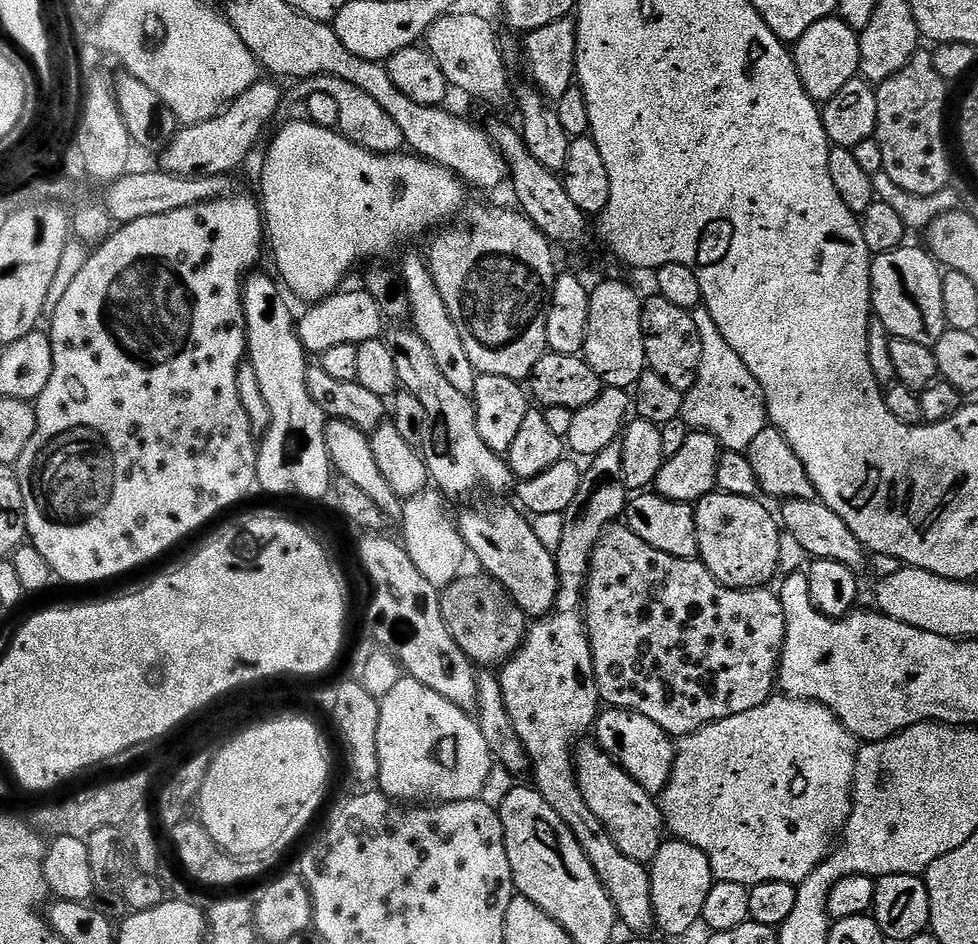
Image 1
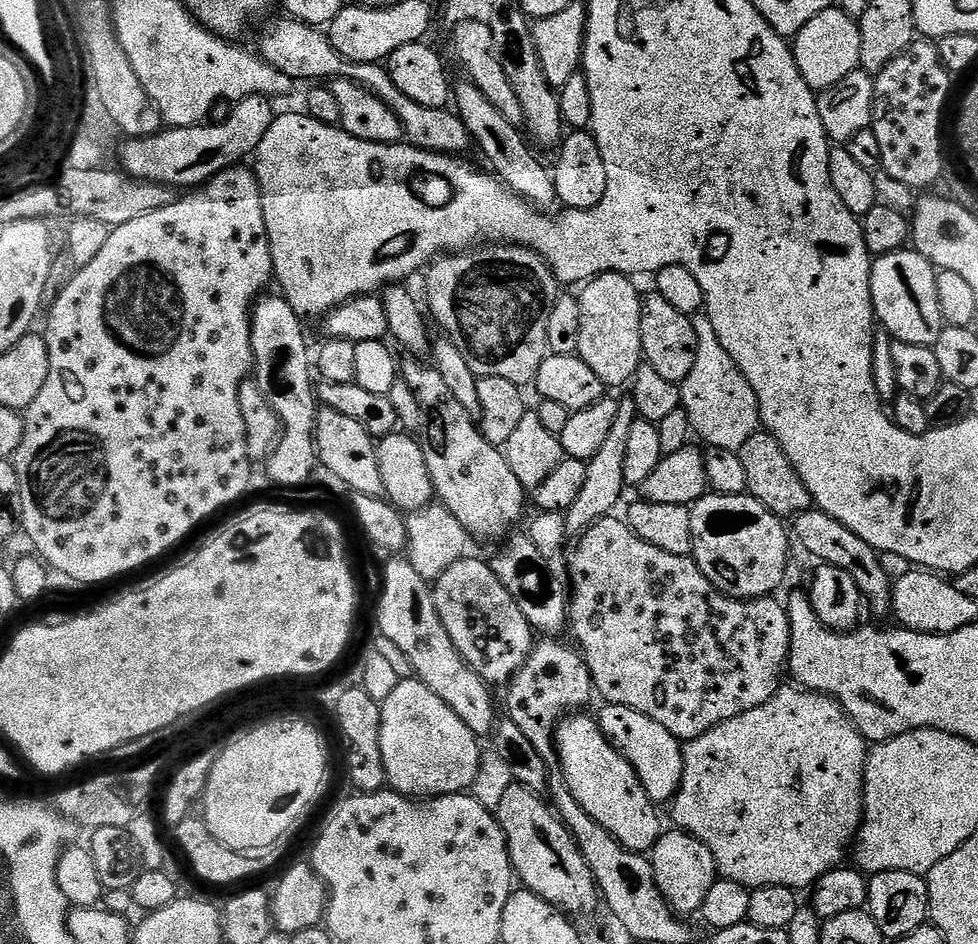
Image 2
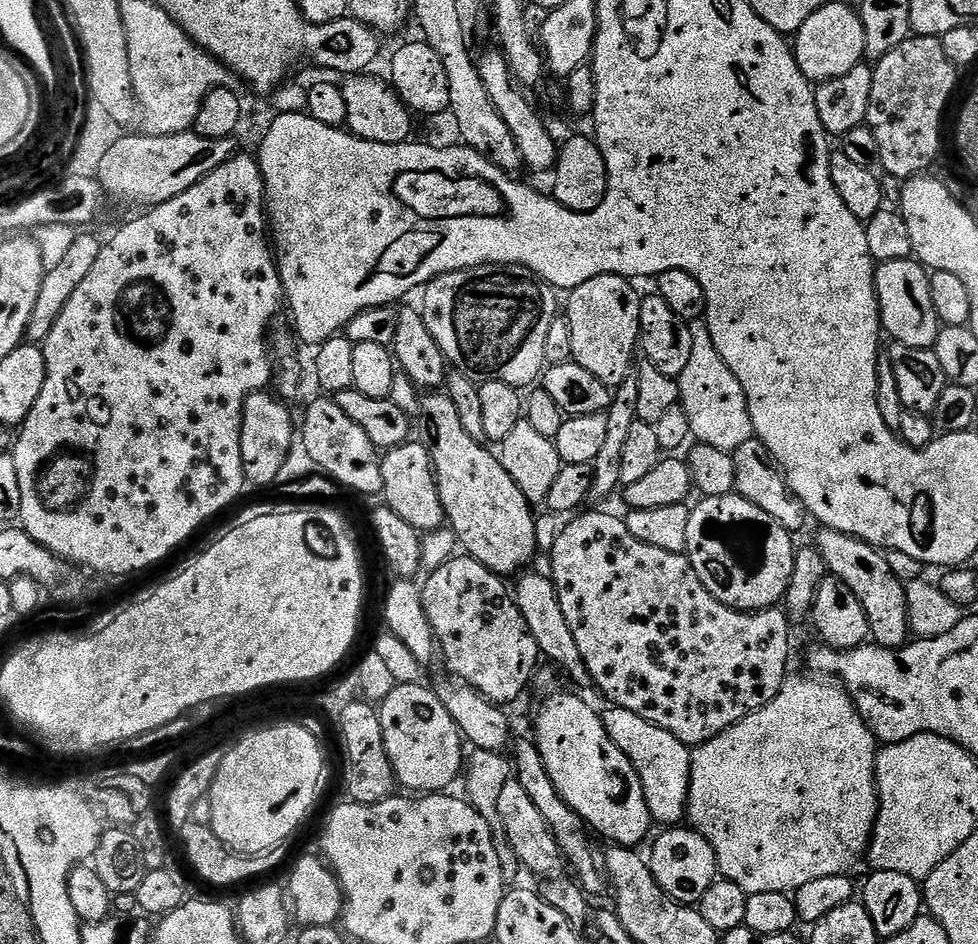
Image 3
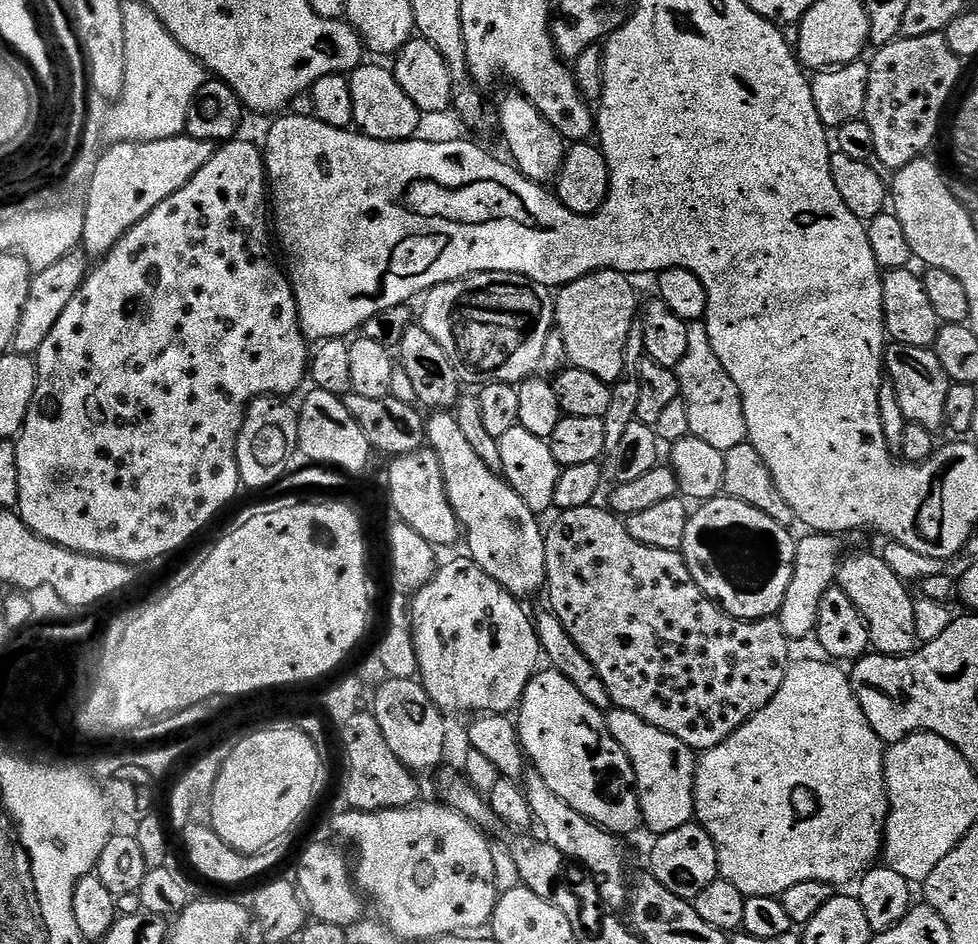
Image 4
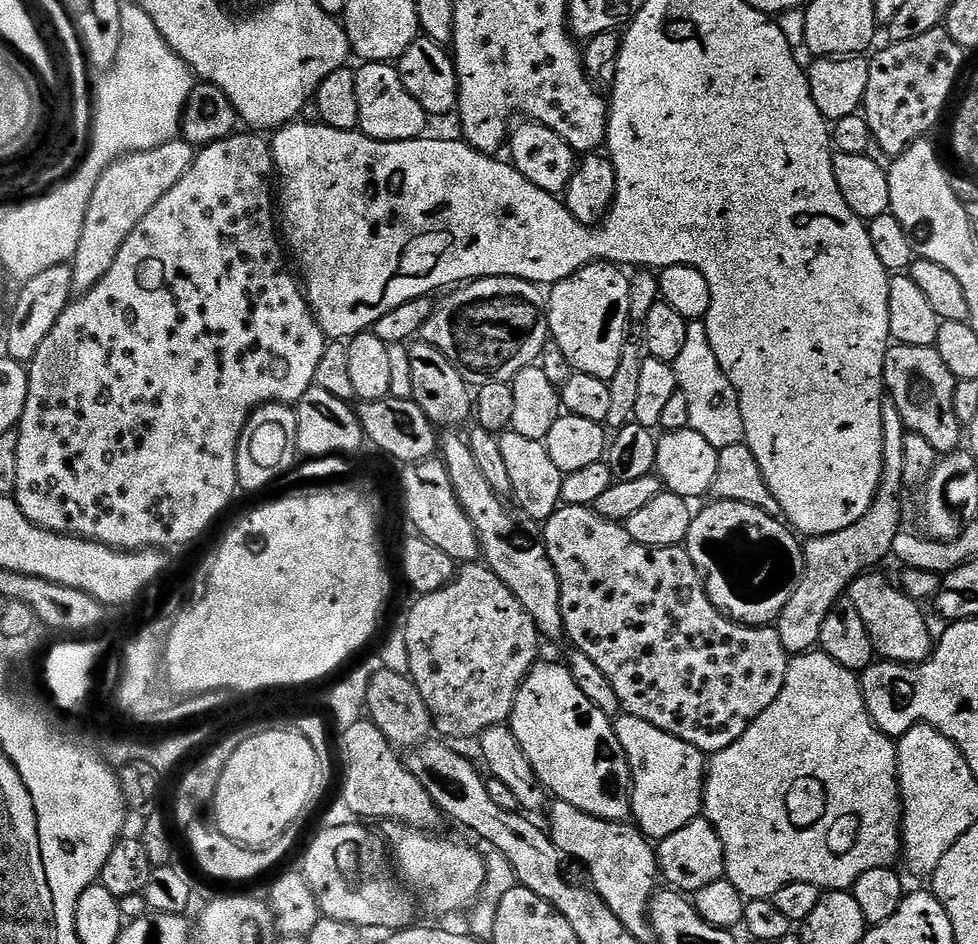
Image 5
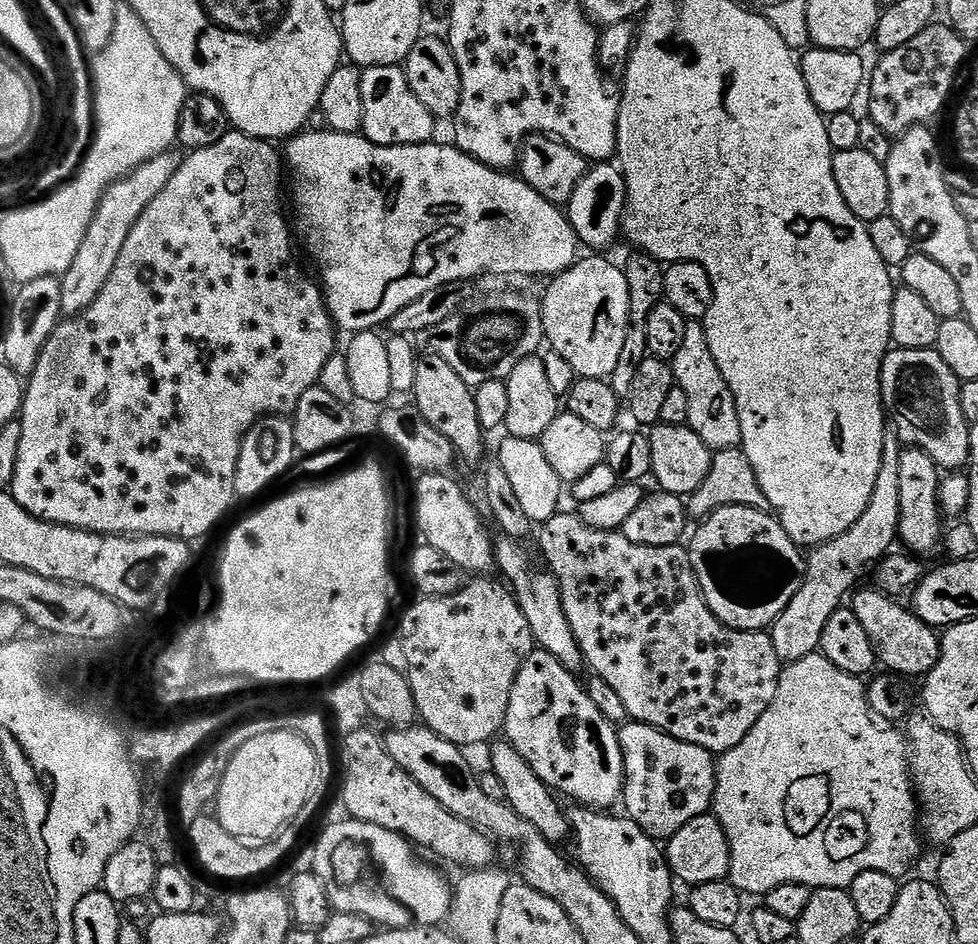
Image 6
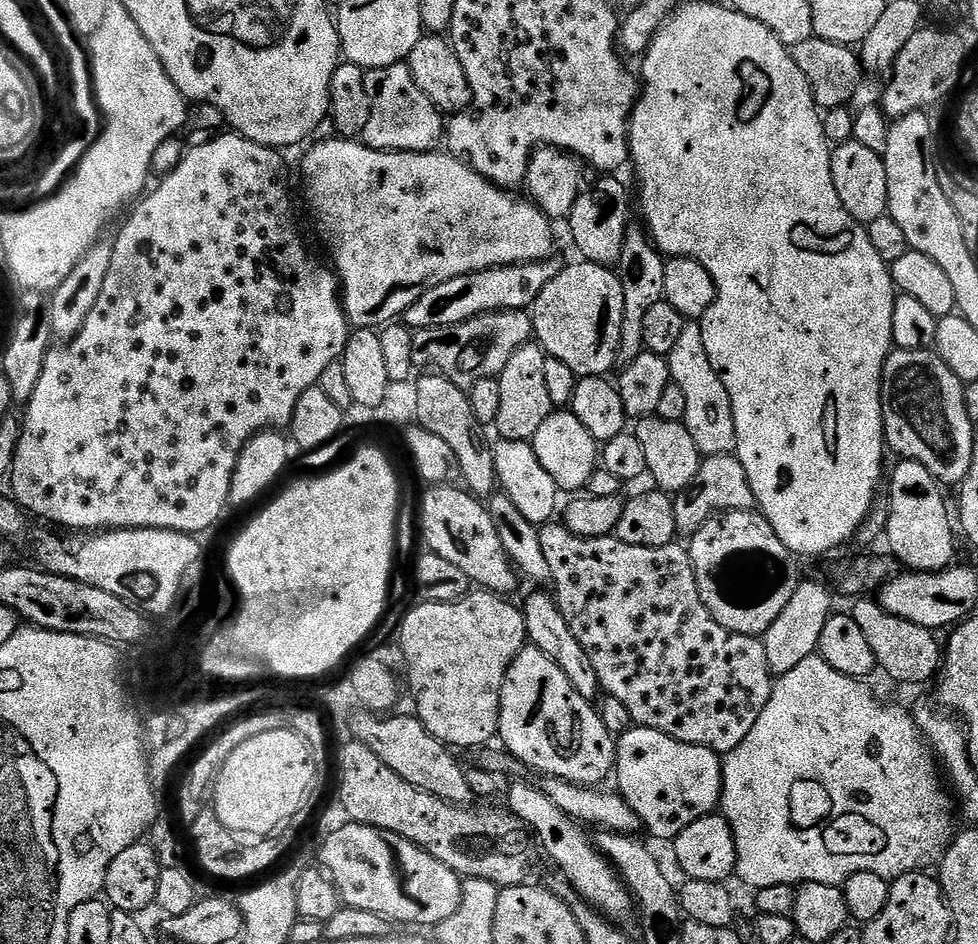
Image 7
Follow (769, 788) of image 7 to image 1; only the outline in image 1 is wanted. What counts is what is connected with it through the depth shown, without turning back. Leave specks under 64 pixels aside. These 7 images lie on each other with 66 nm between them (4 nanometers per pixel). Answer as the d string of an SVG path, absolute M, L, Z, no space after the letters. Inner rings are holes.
M783 694L773 695L772 699L766 701L762 706L754 706L754 710L746 710L746 714L734 714L730 718L722 718L718 722L714 722L710 726L698 730L694 734L679 737L678 743L676 744L676 761L672 767L670 782L658 797L660 811L664 814L664 822L667 831L677 840L685 840L690 846L698 846L698 850L702 850L706 854L706 858L710 858L712 874L716 880L738 882L739 884L747 884L749 886L761 884L762 882L790 882L791 884L799 886L799 884L828 857L829 852L831 852L834 847L834 841L843 833L844 824L847 822L848 816L852 812L852 783L854 782L854 774L856 773L857 751L858 741L856 737L850 734L850 730L846 730L846 726L842 726L840 719L838 719L829 708L822 706L816 700L800 700L797 696L786 696Z

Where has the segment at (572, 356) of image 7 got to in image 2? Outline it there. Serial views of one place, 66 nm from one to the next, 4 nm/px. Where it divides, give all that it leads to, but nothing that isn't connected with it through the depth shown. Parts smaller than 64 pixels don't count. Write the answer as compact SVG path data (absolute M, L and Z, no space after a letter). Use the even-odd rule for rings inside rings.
M603 272L579 289L580 329L578 354L609 389L620 388L635 377L644 360L640 333L640 301L642 292L620 272Z

